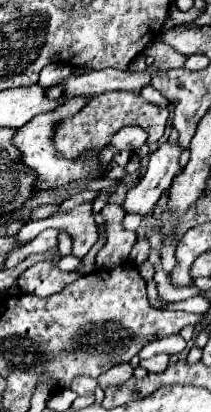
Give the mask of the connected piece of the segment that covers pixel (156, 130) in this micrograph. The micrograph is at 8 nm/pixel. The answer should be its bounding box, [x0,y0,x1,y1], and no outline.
[55,92,169,158]

